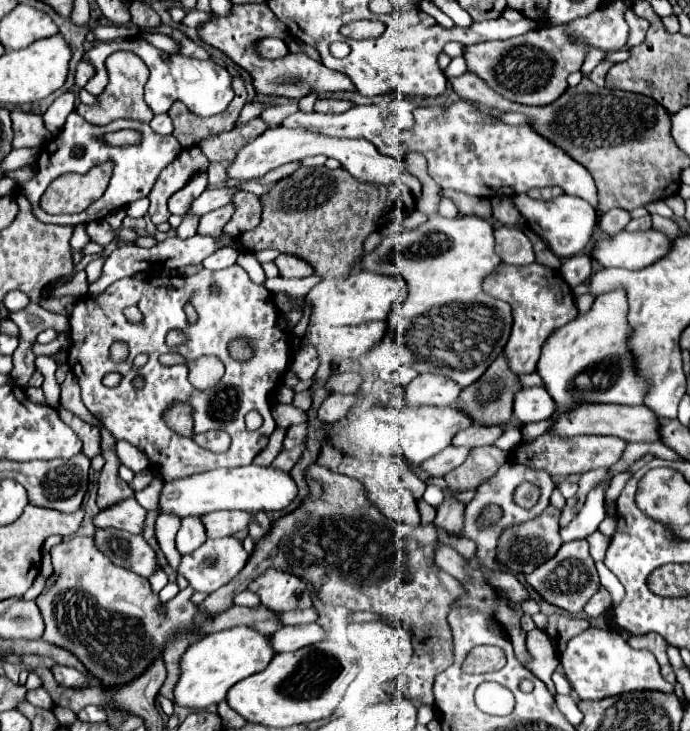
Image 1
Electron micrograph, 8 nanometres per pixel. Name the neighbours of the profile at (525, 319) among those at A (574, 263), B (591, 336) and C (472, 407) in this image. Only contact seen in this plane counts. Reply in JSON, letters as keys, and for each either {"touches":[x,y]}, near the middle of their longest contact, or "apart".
{"A":{"touches":[564,280]},"B":{"touches":[548,338]},"C":{"touches":[509,365]}}

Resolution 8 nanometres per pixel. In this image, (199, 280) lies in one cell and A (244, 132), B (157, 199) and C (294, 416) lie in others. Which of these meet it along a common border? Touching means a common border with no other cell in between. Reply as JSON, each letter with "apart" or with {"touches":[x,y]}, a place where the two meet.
{"A":"apart","B":"apart","C":{"touches":[272,415]}}

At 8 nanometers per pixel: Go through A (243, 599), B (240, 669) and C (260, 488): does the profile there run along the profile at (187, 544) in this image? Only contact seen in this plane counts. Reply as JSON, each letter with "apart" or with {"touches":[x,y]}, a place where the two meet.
{"A":"apart","B":"apart","C":{"touches":[191,516]}}

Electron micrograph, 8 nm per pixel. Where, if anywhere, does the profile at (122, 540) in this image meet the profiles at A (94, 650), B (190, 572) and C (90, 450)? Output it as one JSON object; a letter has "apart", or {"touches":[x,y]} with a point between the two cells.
{"A":{"touches":[115,563]},"B":"apart","C":"apart"}

